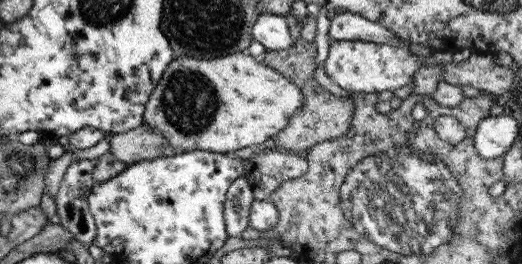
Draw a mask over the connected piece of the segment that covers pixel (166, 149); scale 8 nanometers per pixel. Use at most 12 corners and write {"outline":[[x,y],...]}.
{"outline":[[145,122],[111,135],[110,151],[126,165],[178,152]]}

